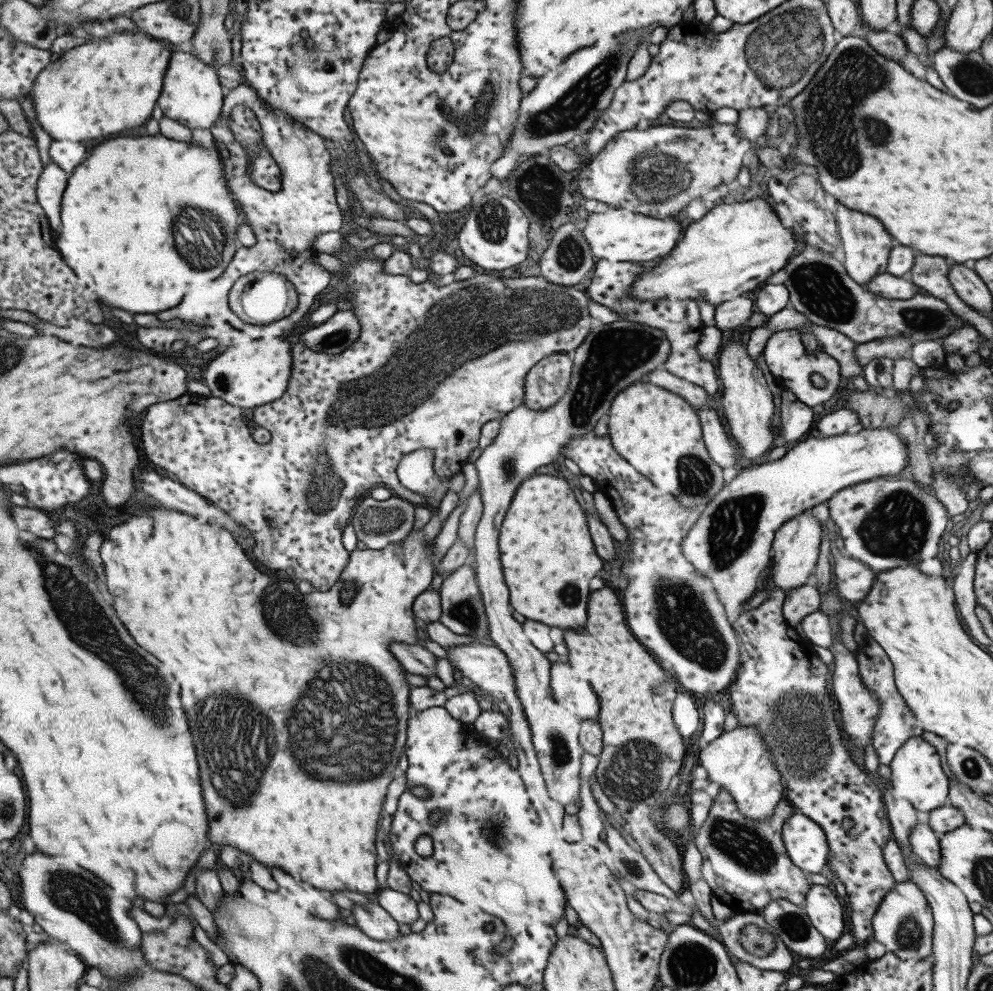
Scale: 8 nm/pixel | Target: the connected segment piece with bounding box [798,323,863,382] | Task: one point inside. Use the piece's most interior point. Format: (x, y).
(840, 347)

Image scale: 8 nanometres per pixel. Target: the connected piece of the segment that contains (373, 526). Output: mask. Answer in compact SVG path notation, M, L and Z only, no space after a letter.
M395 495L385 501L365 496L354 508L350 523L360 542L364 542L372 550L380 550L389 544L402 544L408 540L409 532L413 529L415 507L413 503Z

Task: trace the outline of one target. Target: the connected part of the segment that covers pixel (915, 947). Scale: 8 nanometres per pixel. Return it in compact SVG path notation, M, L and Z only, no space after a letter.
M912 881L897 883L897 885L886 894L882 899L878 910L875 912L872 920L872 931L874 932L871 939L875 938L878 942L884 944L888 952L895 954L902 960L922 960L929 958L933 954L933 929L934 920L933 912L925 894Z

